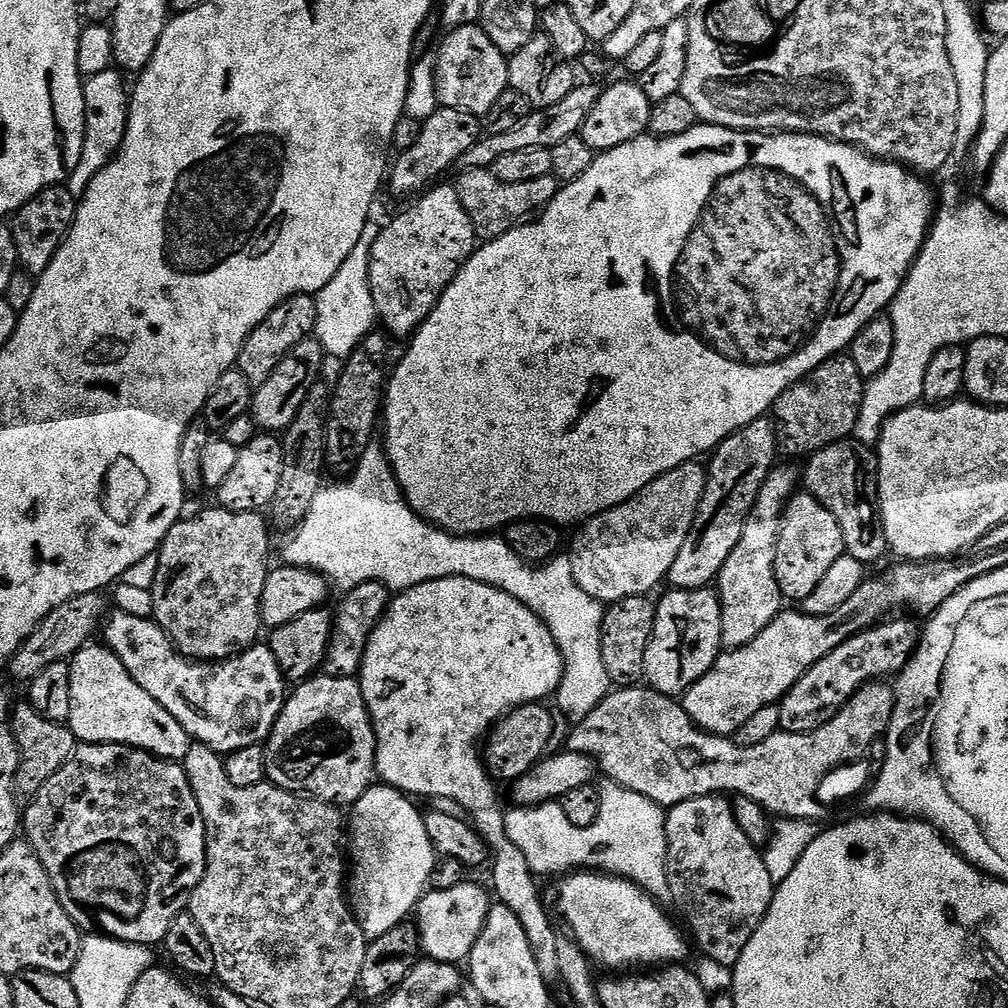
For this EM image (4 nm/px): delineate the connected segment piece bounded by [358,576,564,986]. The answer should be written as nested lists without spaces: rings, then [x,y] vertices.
[[[447,576],[438,578],[430,582],[422,582],[413,588],[405,588],[402,592],[397,592],[388,601],[388,609],[384,611],[384,616],[376,622],[370,638],[366,642],[364,657],[360,663],[358,679],[360,689],[364,695],[364,701],[368,707],[368,717],[372,719],[372,727],[376,730],[376,776],[379,777],[387,787],[396,788],[399,792],[407,794],[409,797],[416,796],[441,796],[444,800],[453,800],[456,804],[468,808],[467,815],[474,821],[474,827],[480,834],[481,840],[489,849],[496,851],[496,857],[492,860],[492,884],[491,891],[495,899],[514,910],[514,915],[518,917],[518,922],[522,922],[522,930],[526,930],[526,938],[530,938],[530,950],[534,954],[534,962],[538,962],[538,970],[542,970],[542,978],[550,986],[560,984],[560,971],[558,970],[558,942],[561,937],[556,933],[556,928],[548,918],[548,912],[544,909],[544,904],[540,901],[540,892],[536,889],[537,877],[528,868],[526,858],[514,842],[506,834],[504,817],[506,808],[500,805],[500,800],[496,797],[496,788],[493,777],[490,775],[485,761],[476,757],[476,743],[481,743],[482,737],[491,729],[492,725],[498,720],[504,719],[508,713],[516,708],[521,708],[523,704],[534,704],[544,702],[555,693],[559,688],[564,677],[564,659],[550,634],[550,630],[544,625],[540,617],[533,614],[522,602],[518,602],[510,594],[498,590],[489,584],[483,584],[477,580],[471,580],[465,576]]]

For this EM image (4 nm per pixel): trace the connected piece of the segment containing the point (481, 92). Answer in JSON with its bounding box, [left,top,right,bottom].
[436,23,510,118]

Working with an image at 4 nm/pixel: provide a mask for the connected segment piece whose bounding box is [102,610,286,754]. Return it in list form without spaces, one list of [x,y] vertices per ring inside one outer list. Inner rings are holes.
[[[113,611],[113,616],[109,615],[102,624],[103,643],[114,655],[122,662],[122,666],[126,666],[126,670],[130,674],[130,678],[134,678],[134,682],[138,682],[138,686],[142,686],[142,690],[146,690],[146,694],[150,694],[150,698],[154,698],[154,702],[158,702],[166,710],[170,710],[170,714],[174,714],[174,718],[178,718],[178,722],[186,730],[186,734],[198,744],[207,744],[209,748],[213,748],[216,752],[227,754],[229,752],[237,752],[243,748],[249,748],[255,744],[263,745],[267,741],[269,734],[274,730],[274,722],[280,716],[280,712],[284,709],[284,701],[286,699],[286,688],[284,692],[284,684],[286,685],[286,677],[280,671],[278,662],[274,658],[271,647],[267,643],[257,642],[250,648],[245,648],[239,656],[231,656],[228,660],[219,662],[205,662],[203,660],[190,660],[187,656],[182,655],[179,650],[172,644],[167,634],[160,628],[160,625],[151,618],[134,617],[132,614],[122,611]]]

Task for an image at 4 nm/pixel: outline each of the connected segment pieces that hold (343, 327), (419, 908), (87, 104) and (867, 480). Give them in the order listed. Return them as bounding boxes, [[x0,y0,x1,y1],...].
[[314,220,381,360],[414,882,493,965],[66,70,130,197],[802,438,889,566]]

